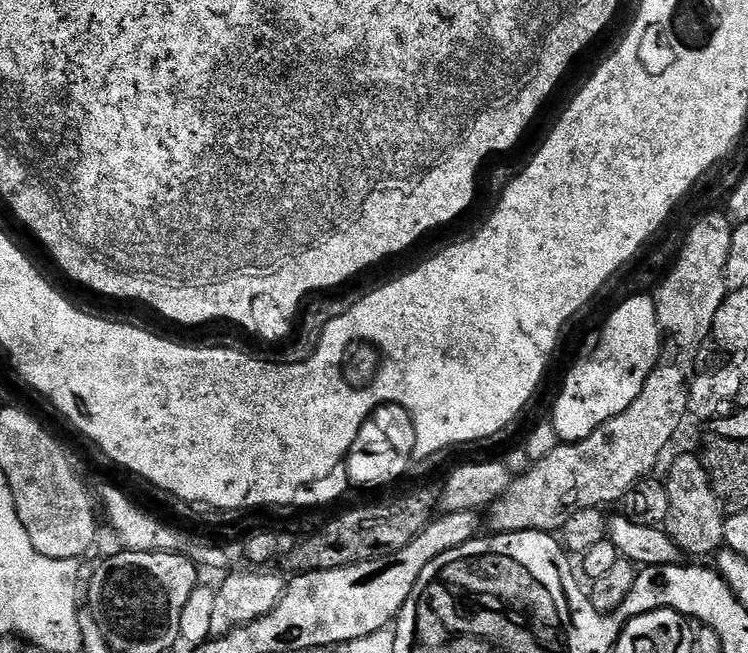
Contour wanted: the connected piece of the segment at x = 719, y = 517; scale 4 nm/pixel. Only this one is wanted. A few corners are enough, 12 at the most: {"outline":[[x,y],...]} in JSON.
{"outline":[[699,455],[666,479],[663,527],[687,556],[725,547],[725,509]]}

